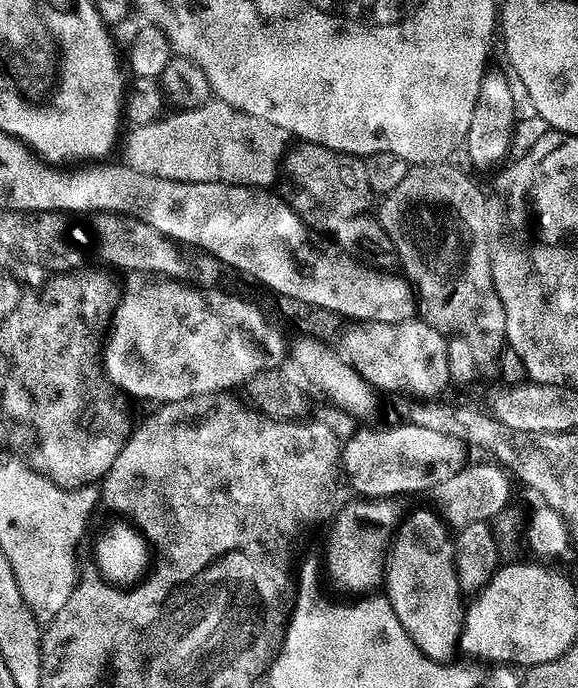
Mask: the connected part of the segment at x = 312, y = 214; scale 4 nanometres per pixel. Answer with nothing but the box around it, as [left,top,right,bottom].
[282,142,374,234]

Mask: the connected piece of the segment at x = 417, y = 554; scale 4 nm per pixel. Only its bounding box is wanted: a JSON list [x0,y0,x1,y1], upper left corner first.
[382,508,462,662]

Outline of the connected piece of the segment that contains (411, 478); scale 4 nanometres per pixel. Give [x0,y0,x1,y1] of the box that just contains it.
[340,422,448,499]

